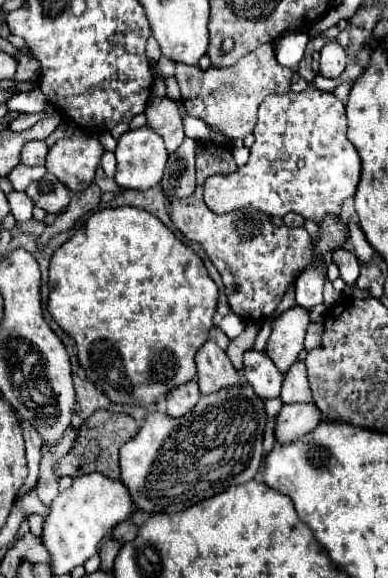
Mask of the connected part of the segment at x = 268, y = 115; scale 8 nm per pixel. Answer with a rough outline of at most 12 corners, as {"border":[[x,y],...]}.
{"border":[[345,104],[259,106],[245,166],[205,180],[227,214],[341,214],[361,164]]}

